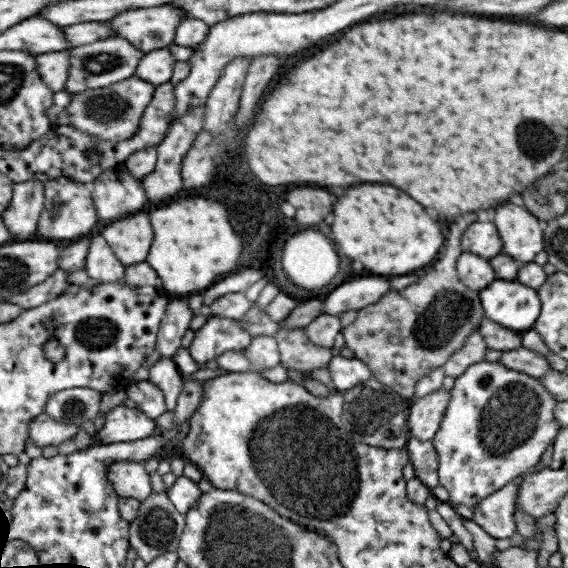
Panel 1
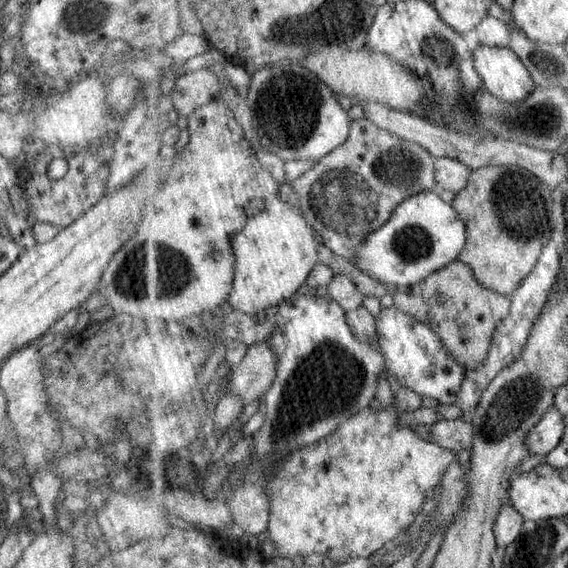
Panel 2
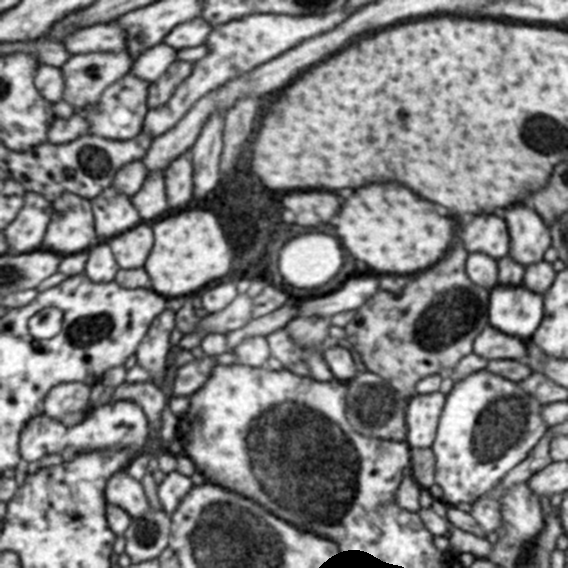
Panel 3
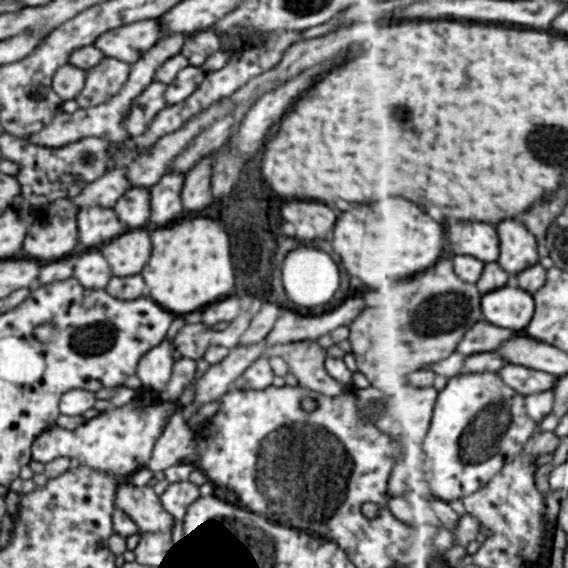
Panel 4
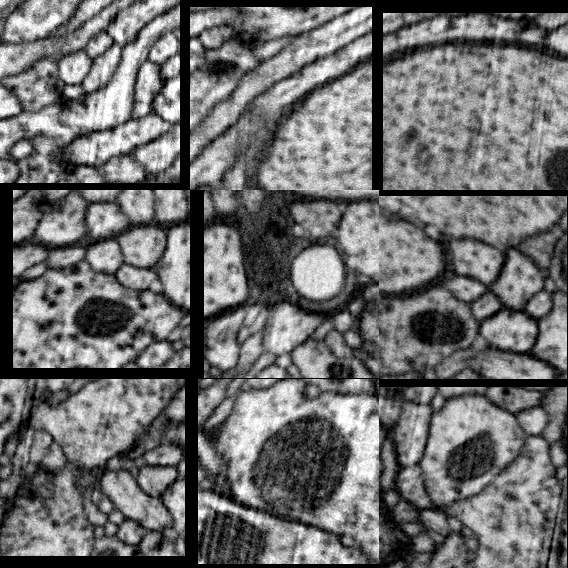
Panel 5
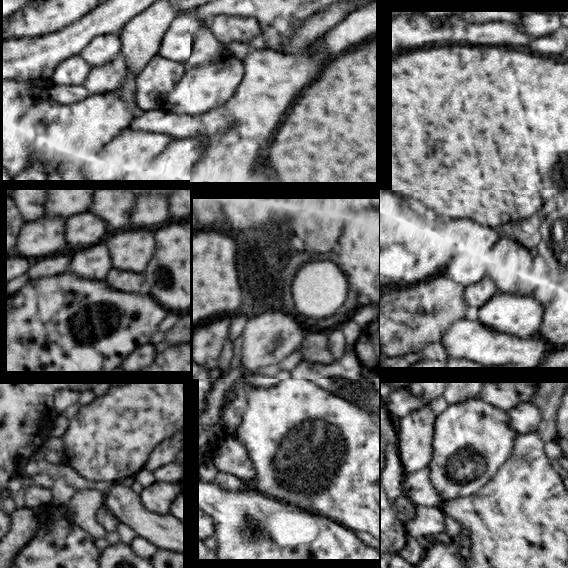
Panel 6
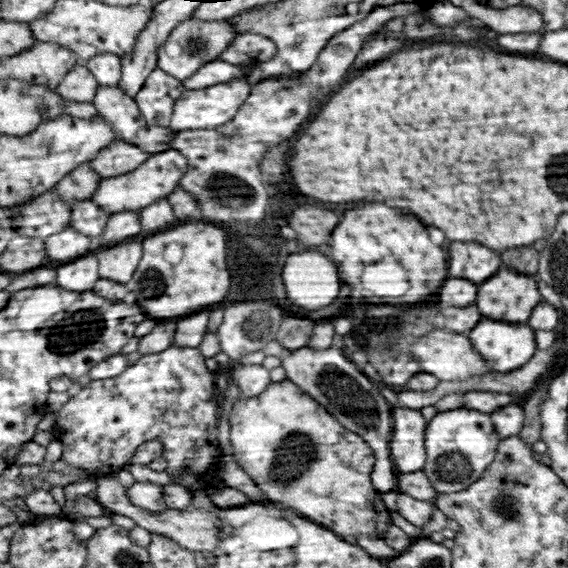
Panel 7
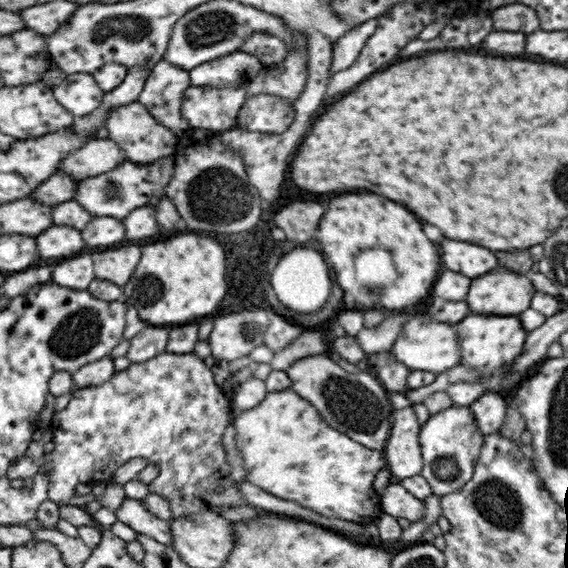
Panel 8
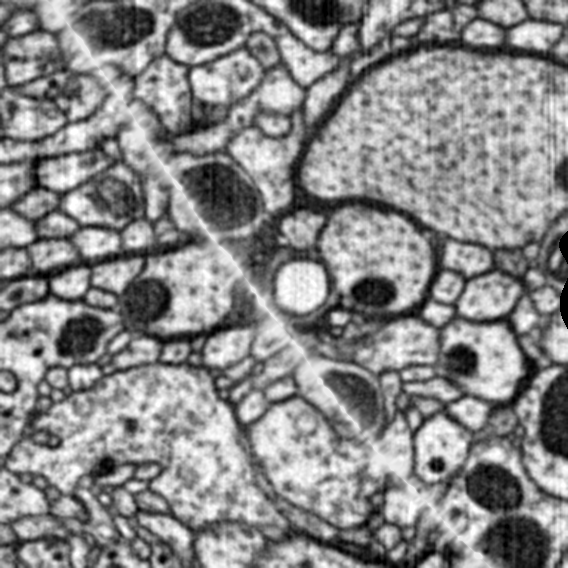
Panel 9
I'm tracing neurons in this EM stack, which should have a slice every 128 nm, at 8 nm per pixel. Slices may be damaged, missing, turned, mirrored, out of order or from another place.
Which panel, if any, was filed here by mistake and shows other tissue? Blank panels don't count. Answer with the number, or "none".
2

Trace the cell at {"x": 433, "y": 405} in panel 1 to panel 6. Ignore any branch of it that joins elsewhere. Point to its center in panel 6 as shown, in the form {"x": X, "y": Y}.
{"x": 415, "y": 440}

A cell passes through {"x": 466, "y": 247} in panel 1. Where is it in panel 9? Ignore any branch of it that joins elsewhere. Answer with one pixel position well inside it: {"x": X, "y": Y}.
{"x": 470, "y": 260}

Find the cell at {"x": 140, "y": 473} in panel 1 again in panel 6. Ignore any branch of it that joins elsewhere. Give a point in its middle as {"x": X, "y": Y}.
{"x": 165, "y": 531}

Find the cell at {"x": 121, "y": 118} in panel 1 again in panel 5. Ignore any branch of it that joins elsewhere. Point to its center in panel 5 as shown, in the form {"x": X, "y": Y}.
{"x": 148, "y": 81}

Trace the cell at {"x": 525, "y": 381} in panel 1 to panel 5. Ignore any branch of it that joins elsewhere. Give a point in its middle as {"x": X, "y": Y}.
{"x": 472, "y": 441}

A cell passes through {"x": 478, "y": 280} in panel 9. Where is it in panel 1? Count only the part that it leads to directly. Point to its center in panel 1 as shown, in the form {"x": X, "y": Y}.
{"x": 522, "y": 233}

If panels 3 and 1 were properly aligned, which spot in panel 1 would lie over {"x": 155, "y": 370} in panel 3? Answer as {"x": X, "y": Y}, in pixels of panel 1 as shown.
{"x": 166, "y": 379}

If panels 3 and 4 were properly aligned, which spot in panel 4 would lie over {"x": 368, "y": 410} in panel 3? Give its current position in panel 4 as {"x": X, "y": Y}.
{"x": 366, "y": 419}

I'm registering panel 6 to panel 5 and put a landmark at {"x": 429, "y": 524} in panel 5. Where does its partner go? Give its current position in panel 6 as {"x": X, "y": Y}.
{"x": 436, "y": 523}

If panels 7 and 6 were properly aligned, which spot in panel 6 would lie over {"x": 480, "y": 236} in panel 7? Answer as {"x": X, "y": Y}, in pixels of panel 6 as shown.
{"x": 476, "y": 216}

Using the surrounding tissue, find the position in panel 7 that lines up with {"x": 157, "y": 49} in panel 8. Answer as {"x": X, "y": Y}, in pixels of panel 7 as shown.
{"x": 151, "y": 55}

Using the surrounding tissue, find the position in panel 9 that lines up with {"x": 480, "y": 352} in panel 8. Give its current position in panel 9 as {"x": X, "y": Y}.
{"x": 477, "y": 352}

